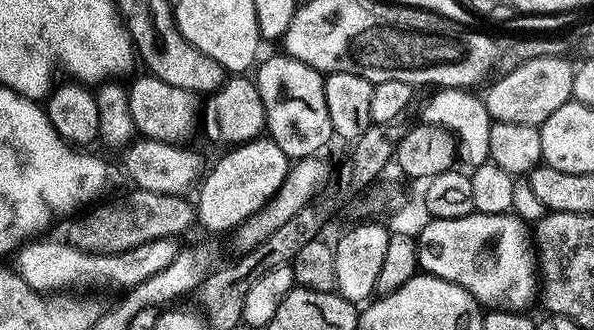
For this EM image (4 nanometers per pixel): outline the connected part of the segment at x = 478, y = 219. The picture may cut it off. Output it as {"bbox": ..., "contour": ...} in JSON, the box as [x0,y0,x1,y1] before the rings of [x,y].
{"bbox":[417,212,539,310],"contour":[[[476,212],[462,218],[434,218],[426,221],[417,240],[417,265],[426,274],[442,278],[459,288],[463,288],[482,307],[495,310],[530,309],[529,305],[539,298],[539,262],[529,251],[531,226],[521,221],[516,214],[478,214]]]}

